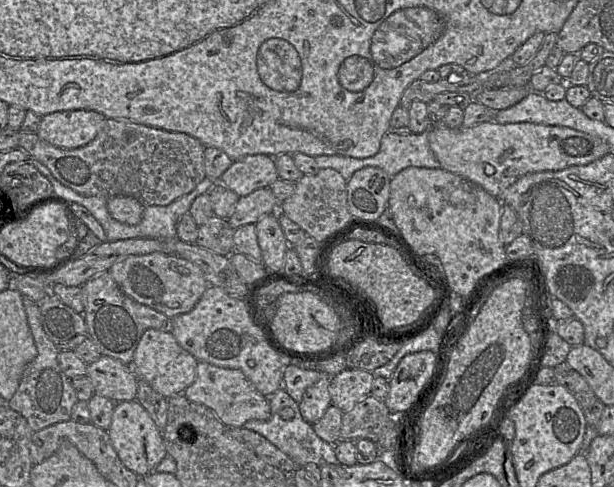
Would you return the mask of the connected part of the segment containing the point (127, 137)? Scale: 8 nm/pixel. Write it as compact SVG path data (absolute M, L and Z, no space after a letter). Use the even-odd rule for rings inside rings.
M106 119L94 140L74 149L54 146L37 133L19 129L18 147L42 162L63 185L87 197L129 196L144 205L168 205L205 178L205 146L198 139L130 120Z

